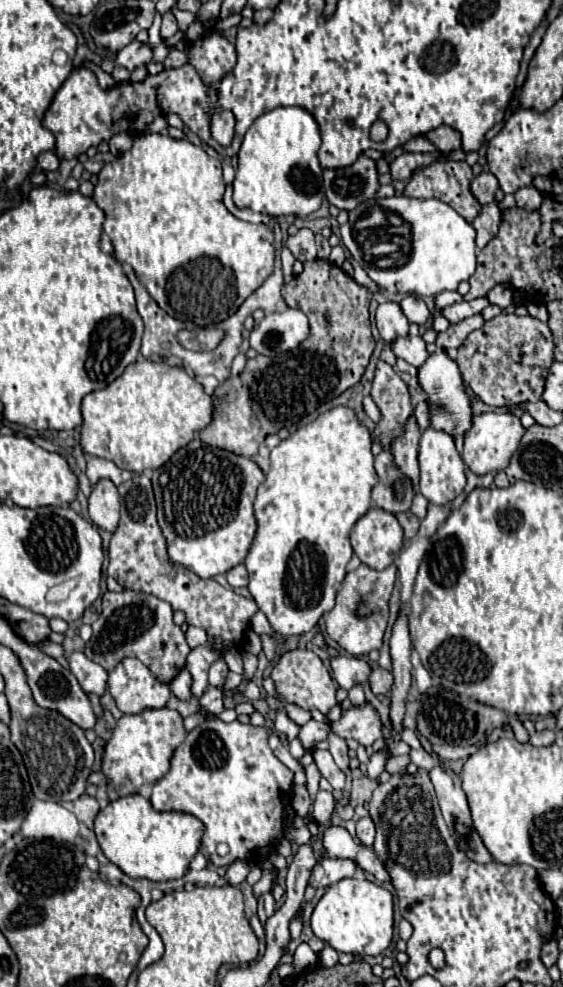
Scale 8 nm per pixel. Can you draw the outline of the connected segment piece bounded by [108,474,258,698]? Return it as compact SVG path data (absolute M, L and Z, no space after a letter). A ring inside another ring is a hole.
M136 474L128 482L118 486L120 492L120 524L118 530L112 534L108 556L110 566L108 574L122 586L152 594L160 600L170 602L174 610L182 610L186 614L186 624L198 626L206 630L210 646L198 646L190 650L186 670L192 674L192 696L202 696L208 688L208 668L218 660L224 658L230 650L242 650L246 642L246 630L250 628L252 616L258 612L258 606L252 598L244 598L234 590L222 588L212 578L202 580L192 570L186 570L180 564L170 562L166 554L166 540L156 522L156 502L152 494L152 484L146 474ZM216 640L224 642L224 650L216 648Z

